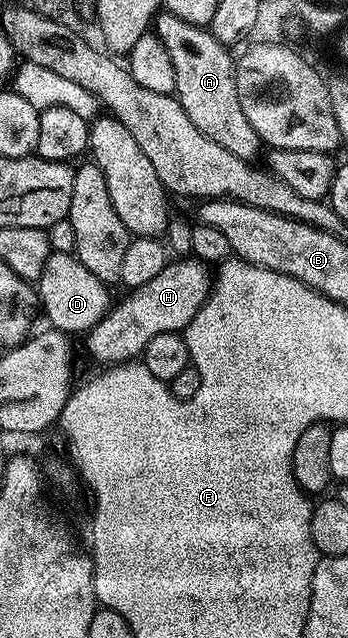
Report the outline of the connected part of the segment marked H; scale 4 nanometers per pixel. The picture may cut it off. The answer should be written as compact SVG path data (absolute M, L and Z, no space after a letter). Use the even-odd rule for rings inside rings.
M185 256L179 262L167 261L164 272L160 272L148 284L133 287L122 299L115 301L104 317L85 335L86 350L98 362L103 362L103 367L117 366L119 363L135 361L148 348L148 340L160 336L160 332L173 334L185 331L187 324L200 312L207 295L210 294L212 285L212 270L205 262L199 262L193 256Z

